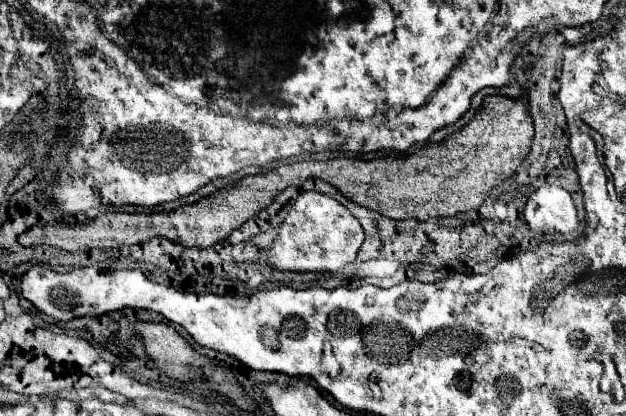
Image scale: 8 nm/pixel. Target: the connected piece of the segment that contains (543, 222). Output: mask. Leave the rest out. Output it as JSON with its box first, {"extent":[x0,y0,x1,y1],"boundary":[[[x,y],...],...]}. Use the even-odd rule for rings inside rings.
{"extent":[524,185,576,241],"boundary":[[[558,185],[538,187],[526,203],[524,217],[534,231],[554,237],[552,241],[572,241],[576,237],[576,207],[570,193]]]}

